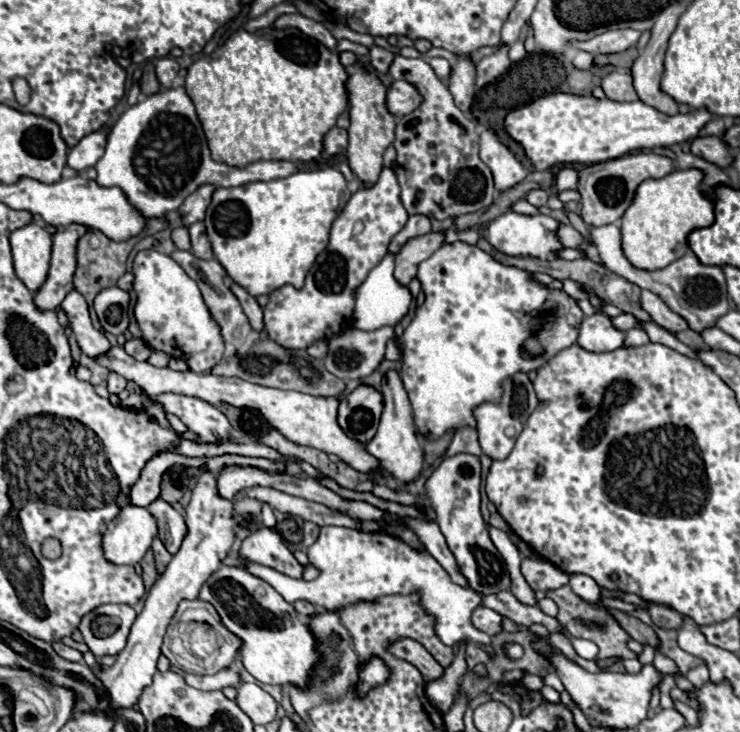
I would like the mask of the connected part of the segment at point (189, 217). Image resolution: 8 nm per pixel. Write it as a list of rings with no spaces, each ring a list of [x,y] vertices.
[[[198,187],[192,195],[188,195],[188,199],[184,199],[184,203],[180,205],[180,215],[182,215],[182,223],[184,227],[190,227],[196,221],[204,219],[204,211],[208,207],[208,203],[212,201],[212,193],[216,187]]]

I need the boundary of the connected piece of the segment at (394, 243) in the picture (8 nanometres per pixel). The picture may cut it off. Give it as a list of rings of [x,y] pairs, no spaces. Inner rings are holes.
[[[412,215],[408,219],[408,223],[404,225],[404,229],[398,235],[392,237],[390,247],[388,247],[388,253],[396,255],[406,241],[410,241],[414,237],[420,237],[420,235],[426,235],[426,233],[430,233],[430,219],[424,217],[424,215]]]

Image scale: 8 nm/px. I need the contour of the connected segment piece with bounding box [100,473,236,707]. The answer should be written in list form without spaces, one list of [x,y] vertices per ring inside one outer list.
[[[202,473],[198,477],[198,485],[192,491],[192,499],[186,507],[186,525],[188,535],[180,547],[180,551],[172,557],[166,571],[156,579],[154,587],[146,597],[146,605],[142,613],[136,617],[126,647],[118,653],[118,661],[112,667],[104,667],[100,679],[108,687],[112,695],[112,707],[134,707],[138,703],[140,691],[152,683],[152,675],[156,673],[156,661],[160,657],[162,637],[168,627],[168,619],[172,619],[178,603],[182,599],[198,599],[198,591],[216,569],[222,567],[222,561],[230,555],[232,543],[236,539],[234,533],[234,505],[228,499],[222,499],[216,489],[214,473]]]

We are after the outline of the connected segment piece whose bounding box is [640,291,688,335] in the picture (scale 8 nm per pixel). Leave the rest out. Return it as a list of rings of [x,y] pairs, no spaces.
[[[642,291],[642,295],[640,295],[640,305],[642,305],[642,309],[650,315],[650,319],[658,325],[658,327],[662,327],[662,329],[666,329],[668,333],[678,333],[678,331],[684,331],[688,325],[684,323],[684,319],[680,319],[680,315],[676,315],[674,311],[670,311],[668,307],[666,307],[666,303],[658,297],[658,295],[652,295],[652,291]]]

